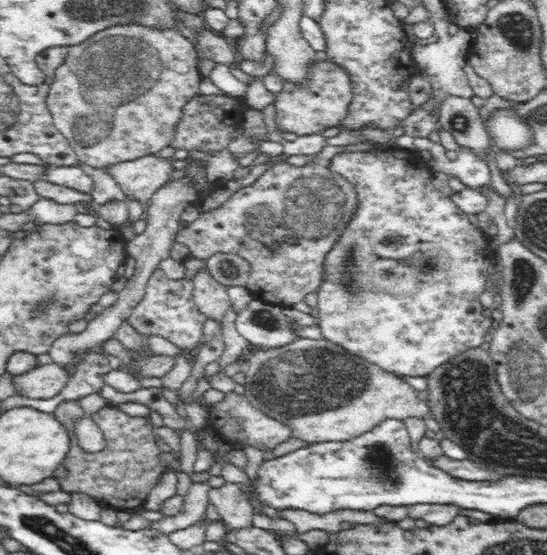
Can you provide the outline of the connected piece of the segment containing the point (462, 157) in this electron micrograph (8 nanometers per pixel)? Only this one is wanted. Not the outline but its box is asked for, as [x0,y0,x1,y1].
[446,149,490,192]

